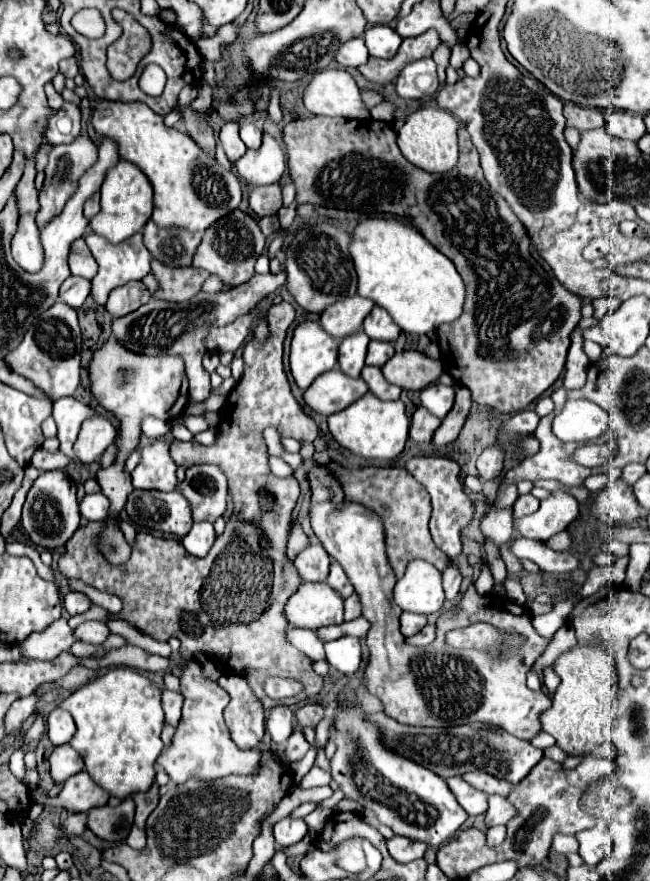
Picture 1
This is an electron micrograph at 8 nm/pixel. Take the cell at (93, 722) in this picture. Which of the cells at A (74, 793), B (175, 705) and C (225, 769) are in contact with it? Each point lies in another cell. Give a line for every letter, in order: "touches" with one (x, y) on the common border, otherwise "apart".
A: touches (97, 783)
B: touches (162, 706)
C: touches (157, 758)

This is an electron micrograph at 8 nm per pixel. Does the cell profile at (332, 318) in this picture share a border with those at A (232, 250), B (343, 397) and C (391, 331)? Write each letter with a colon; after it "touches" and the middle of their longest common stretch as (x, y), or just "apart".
A: apart
B: apart
C: touches (366, 316)

